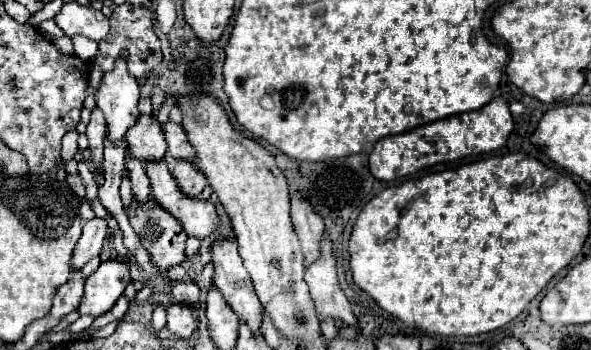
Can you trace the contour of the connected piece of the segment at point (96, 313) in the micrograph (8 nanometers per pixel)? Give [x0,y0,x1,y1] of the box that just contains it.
[77,260,131,318]

